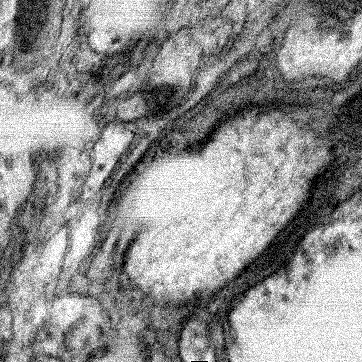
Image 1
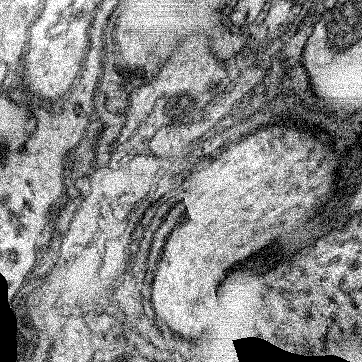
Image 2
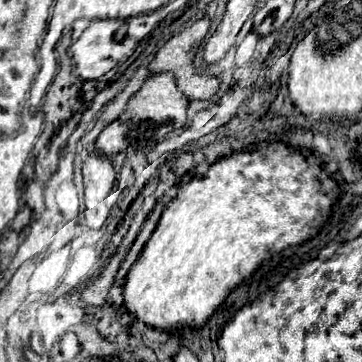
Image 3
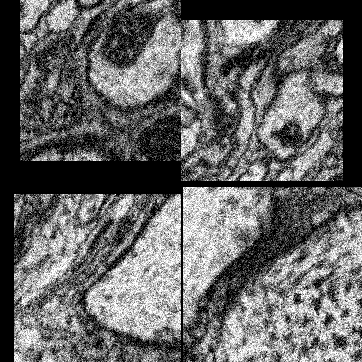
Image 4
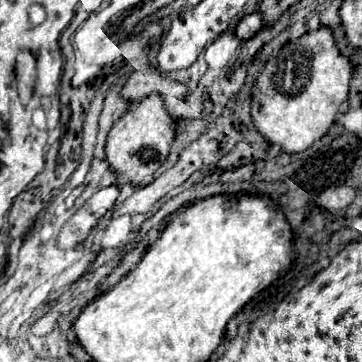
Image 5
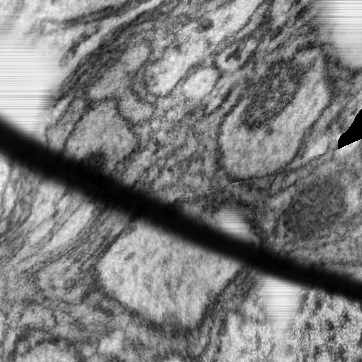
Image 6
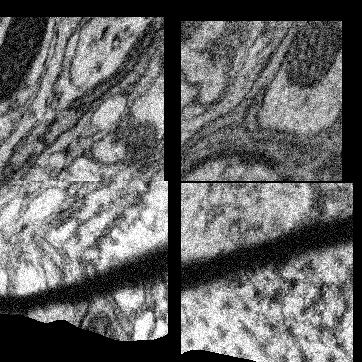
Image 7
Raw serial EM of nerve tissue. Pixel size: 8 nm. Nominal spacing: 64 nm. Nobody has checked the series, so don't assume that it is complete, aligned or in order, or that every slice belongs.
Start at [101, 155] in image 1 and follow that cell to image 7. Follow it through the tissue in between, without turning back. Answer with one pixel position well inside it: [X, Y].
[84, 176]

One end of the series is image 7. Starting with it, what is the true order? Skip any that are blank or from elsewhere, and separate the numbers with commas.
7, 1, 3, 2, 6, 4, 5

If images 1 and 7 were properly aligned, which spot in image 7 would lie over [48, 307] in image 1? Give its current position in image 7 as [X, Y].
[4, 276]

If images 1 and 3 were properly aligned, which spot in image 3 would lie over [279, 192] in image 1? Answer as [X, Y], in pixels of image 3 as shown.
[283, 215]

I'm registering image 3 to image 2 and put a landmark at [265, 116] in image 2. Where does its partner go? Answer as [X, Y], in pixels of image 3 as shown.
[238, 148]

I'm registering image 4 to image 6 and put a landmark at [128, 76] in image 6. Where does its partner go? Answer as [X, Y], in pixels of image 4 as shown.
[332, 42]

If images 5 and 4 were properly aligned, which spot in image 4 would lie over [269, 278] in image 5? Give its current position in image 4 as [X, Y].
[242, 245]

